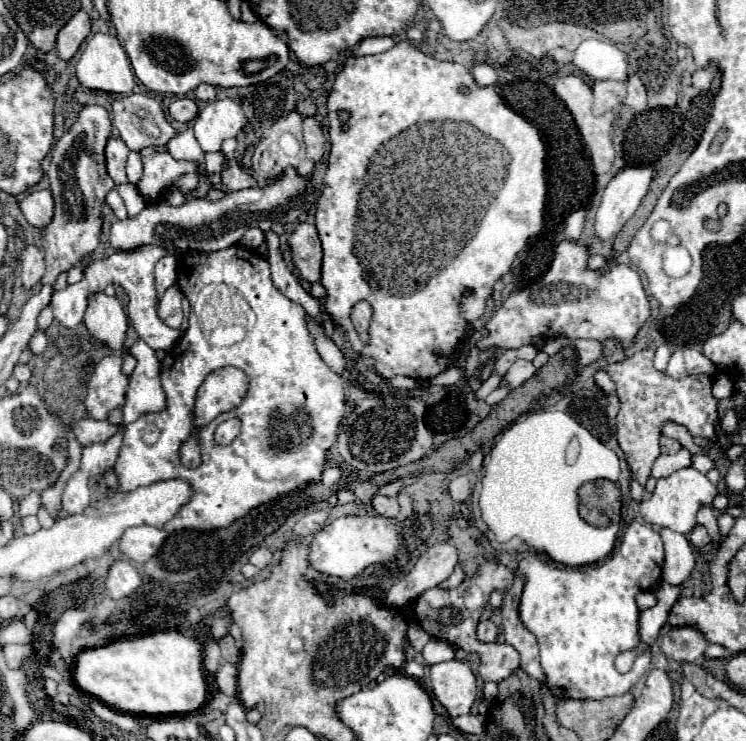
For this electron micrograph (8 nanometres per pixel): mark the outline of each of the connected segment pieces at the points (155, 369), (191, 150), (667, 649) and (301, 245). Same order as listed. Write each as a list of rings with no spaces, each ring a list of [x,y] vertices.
[[[137,340],[137,344],[131,346],[129,354],[137,360],[137,366],[133,370],[127,388],[127,400],[123,406],[125,424],[135,422],[139,414],[157,412],[165,408],[165,392],[159,380],[161,362],[155,356],[155,350],[151,350],[143,340]]]
[[[189,126],[187,130],[183,130],[179,136],[175,136],[169,144],[169,154],[177,160],[195,160],[199,162],[199,175],[207,176],[213,185],[218,185],[222,182],[221,176],[213,176],[203,170],[203,150],[193,134],[193,126]]]
[[[693,626],[671,628],[661,640],[661,650],[677,662],[695,662],[705,654],[707,646],[709,640],[705,640],[705,636],[701,636]]]
[[[303,222],[297,226],[297,230],[291,234],[291,250],[293,250],[293,262],[299,270],[299,274],[313,282],[321,280],[321,258],[323,248],[317,234],[317,228],[309,222]]]

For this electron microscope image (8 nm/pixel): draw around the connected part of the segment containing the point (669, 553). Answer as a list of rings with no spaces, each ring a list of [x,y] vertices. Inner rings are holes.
[[[661,530],[661,538],[665,544],[665,562],[663,562],[663,580],[669,584],[683,584],[691,575],[695,566],[695,556],[692,547],[684,535],[667,530]]]

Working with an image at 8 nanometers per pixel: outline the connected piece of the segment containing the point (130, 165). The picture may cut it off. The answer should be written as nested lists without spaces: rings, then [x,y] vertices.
[[[131,152],[129,154],[129,160],[127,160],[127,176],[129,176],[129,182],[131,184],[137,184],[139,178],[143,174],[143,164],[141,164],[141,156],[137,152]]]

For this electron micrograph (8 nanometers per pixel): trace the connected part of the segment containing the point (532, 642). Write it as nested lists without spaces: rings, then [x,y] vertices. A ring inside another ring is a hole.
[[[521,574],[515,576],[513,586],[507,590],[505,600],[503,600],[503,634],[505,634],[505,642],[511,644],[519,656],[521,656],[521,668],[533,676],[535,680],[539,680],[541,684],[545,684],[545,670],[541,668],[539,662],[539,648],[537,648],[537,638],[521,624],[521,618],[517,616],[519,612],[519,604],[521,604],[521,592],[525,586],[525,578]]]

